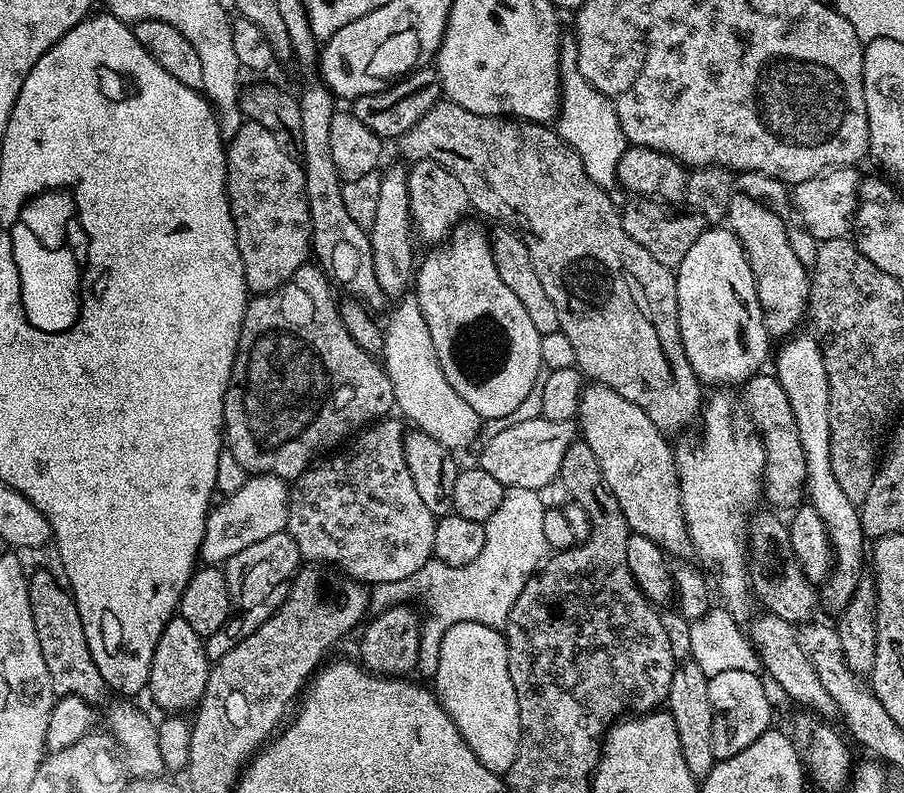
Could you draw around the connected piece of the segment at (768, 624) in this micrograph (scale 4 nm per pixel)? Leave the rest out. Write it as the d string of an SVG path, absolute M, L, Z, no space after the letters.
M765 611L763 615L760 617L757 615L751 621L753 624L750 641L759 657L763 671L768 671L767 679L769 681L772 679L794 703L801 704L804 707L801 709L820 718L835 717L837 711L834 706L834 698L830 698L830 694L822 686L822 678L818 678L818 670L814 666L814 662L810 662L806 650L798 642L798 631L794 627L793 621L778 618L770 611Z

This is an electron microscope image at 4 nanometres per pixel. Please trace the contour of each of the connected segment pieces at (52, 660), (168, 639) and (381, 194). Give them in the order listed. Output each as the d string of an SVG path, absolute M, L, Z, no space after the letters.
M34 571L28 578L30 610L34 614L38 646L42 650L46 670L50 670L50 682L57 697L77 696L89 702L97 702L106 693L106 685L90 654L86 630L82 630L82 618L76 609L76 601L72 599L69 589L57 580L48 572Z
M178 614L166 622L162 638L154 650L154 658L148 675L147 691L152 692L152 700L164 710L195 709L206 690L210 661L204 653L204 640Z
M403 163L400 164L394 165L393 168L383 169L378 190L378 210L374 213L374 226L370 229L374 274L378 278L378 284L382 286L385 297L388 298L392 296L400 298L414 284L414 260L412 264L414 225L408 189L409 169Z

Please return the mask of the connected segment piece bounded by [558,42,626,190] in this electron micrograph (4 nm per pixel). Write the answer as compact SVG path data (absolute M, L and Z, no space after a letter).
M571 43L560 45L560 83L562 85L562 111L558 116L558 131L569 148L573 148L582 158L586 174L599 188L612 190L617 187L616 172L620 169L620 159L624 154L626 141L618 114L610 100L607 100L578 70L576 49Z

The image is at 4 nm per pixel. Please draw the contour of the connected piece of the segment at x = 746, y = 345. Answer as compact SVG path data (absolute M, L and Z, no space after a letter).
M708 226L704 233L690 246L686 258L674 269L676 273L676 293L678 294L678 326L682 334L682 346L694 374L705 385L732 386L743 385L744 381L757 375L764 363L769 363L770 337L764 325L762 306L758 302L758 290L750 262L742 250L742 242L727 226Z

